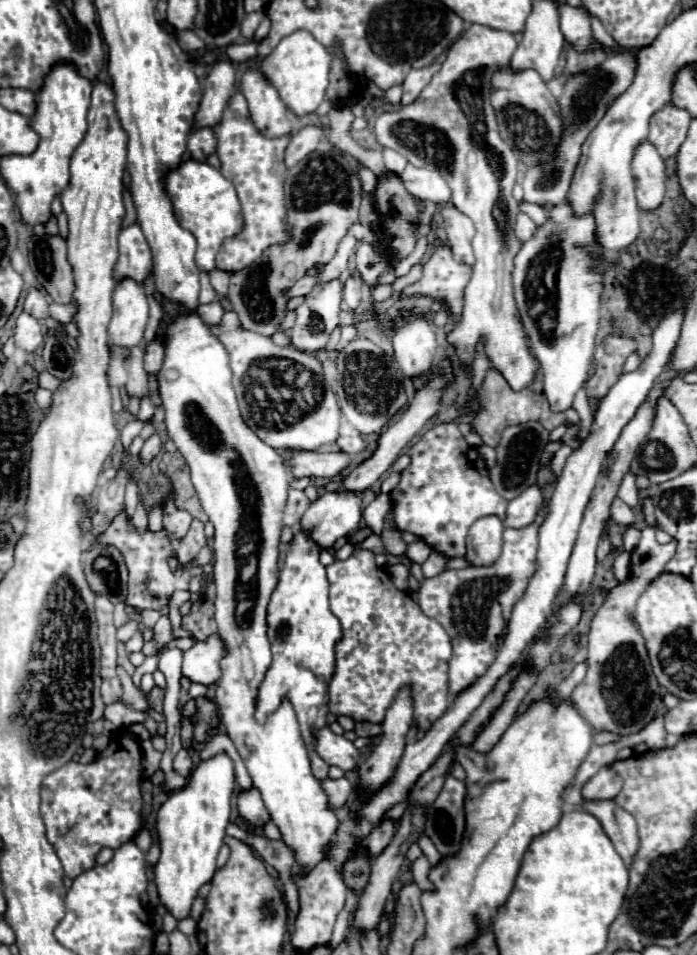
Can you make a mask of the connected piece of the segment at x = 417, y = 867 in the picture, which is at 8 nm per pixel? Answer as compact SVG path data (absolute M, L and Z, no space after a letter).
M422 855L422 857L418 857L414 863L412 863L412 875L414 875L414 881L416 881L416 885L420 887L420 891L428 891L428 893L434 893L436 889L434 889L434 885L432 885L432 881L430 881L430 869L432 869L432 865L430 865L430 861Z

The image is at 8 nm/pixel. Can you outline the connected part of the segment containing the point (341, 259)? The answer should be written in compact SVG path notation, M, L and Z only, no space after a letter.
M348 235L340 241L334 259L326 267L322 267L322 279L334 279L334 277L342 275L342 271L348 265L348 259L350 259L350 253L352 253L354 245L356 245L356 239L348 237Z

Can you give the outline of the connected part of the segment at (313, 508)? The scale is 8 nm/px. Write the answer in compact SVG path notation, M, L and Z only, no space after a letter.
M330 491L324 493L318 501L310 505L310 509L302 517L302 527L310 527L310 535L318 539L318 545L328 549L336 543L336 539L352 533L362 519L362 495L354 491Z

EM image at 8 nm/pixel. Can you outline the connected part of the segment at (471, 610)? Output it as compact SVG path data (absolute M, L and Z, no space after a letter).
M540 509L536 521L524 529L506 529L504 547L498 561L490 567L468 567L468 569L448 569L432 579L424 579L416 601L424 615L436 619L452 639L452 659L448 679L450 693L456 695L468 685L472 685L494 661L498 641L506 629L514 603L524 595L528 577L534 573L536 549L538 549L538 529L546 519L546 511Z

